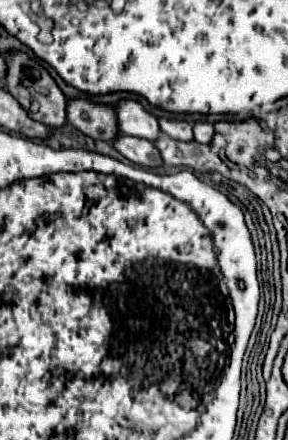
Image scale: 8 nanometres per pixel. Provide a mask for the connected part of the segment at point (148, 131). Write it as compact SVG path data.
M121 99L115 105L115 115L119 123L119 131L133 135L133 137L143 137L149 141L155 141L159 135L159 123L157 119L143 109L143 105L135 99Z

